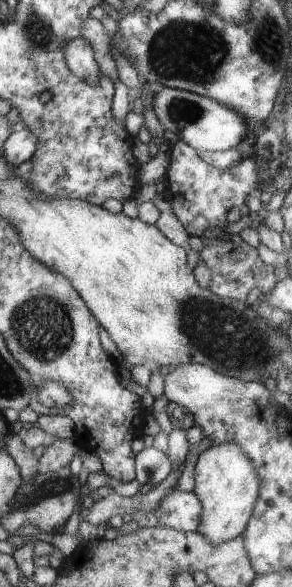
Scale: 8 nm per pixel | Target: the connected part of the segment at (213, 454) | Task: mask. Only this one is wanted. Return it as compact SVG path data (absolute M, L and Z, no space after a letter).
M227 442L223 446L210 446L198 456L194 478L193 492L203 504L201 524L197 532L203 534L215 546L223 542L231 542L243 535L253 516L261 490L257 467L249 455L245 454L245 450L233 442Z

